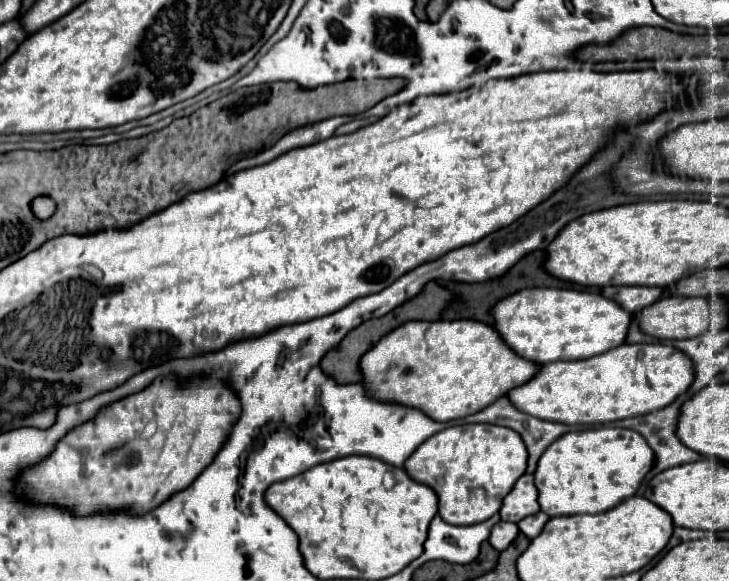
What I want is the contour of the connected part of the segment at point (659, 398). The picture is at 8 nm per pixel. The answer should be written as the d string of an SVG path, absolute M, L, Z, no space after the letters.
M623 344L611 352L571 362L551 362L527 384L509 392L515 406L561 424L605 424L669 406L695 380L691 358L667 344Z

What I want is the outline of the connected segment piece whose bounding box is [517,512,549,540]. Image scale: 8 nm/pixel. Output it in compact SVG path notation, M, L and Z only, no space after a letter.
M537 512L537 514L533 514L533 516L523 518L517 526L519 526L519 530L521 530L527 538L533 540L533 538L543 530L543 526L545 526L547 520L549 520L549 516L547 516L545 512Z

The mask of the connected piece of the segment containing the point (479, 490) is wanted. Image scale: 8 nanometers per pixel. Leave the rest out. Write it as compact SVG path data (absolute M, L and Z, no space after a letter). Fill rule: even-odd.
M463 424L445 428L423 442L405 462L405 470L415 482L421 482L435 490L435 494L439 496L439 516L449 524L479 524L497 514L505 494L511 492L515 482L525 474L525 468L527 448L519 434L495 424Z

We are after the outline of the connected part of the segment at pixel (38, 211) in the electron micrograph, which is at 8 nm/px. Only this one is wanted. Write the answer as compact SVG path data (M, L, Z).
M45 196L35 198L35 202L33 202L33 212L35 212L37 218L49 218L49 216L55 212L55 202L53 202L51 198L45 198Z

